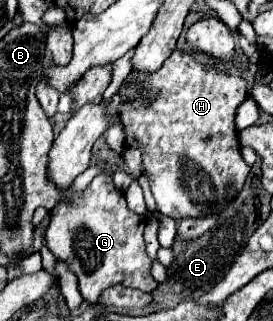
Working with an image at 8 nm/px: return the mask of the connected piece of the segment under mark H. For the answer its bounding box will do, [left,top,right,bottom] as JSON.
[120,49,250,221]

